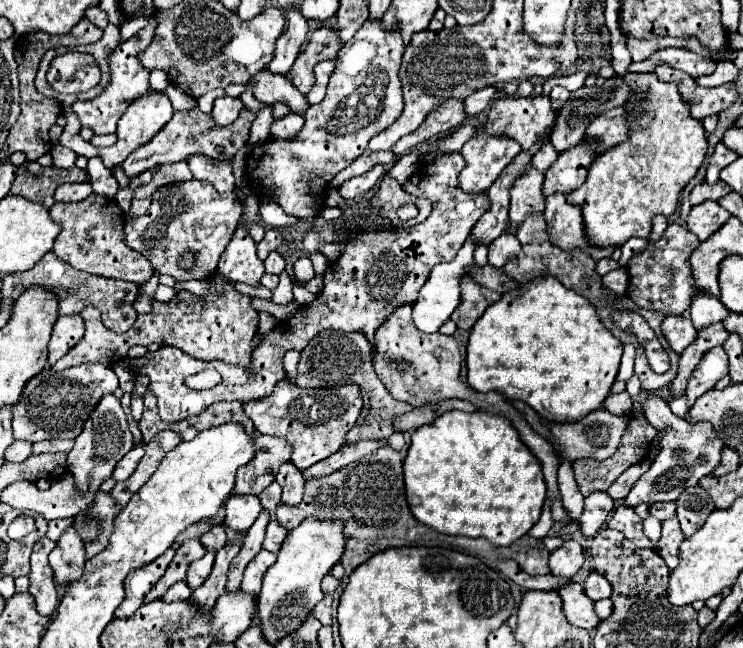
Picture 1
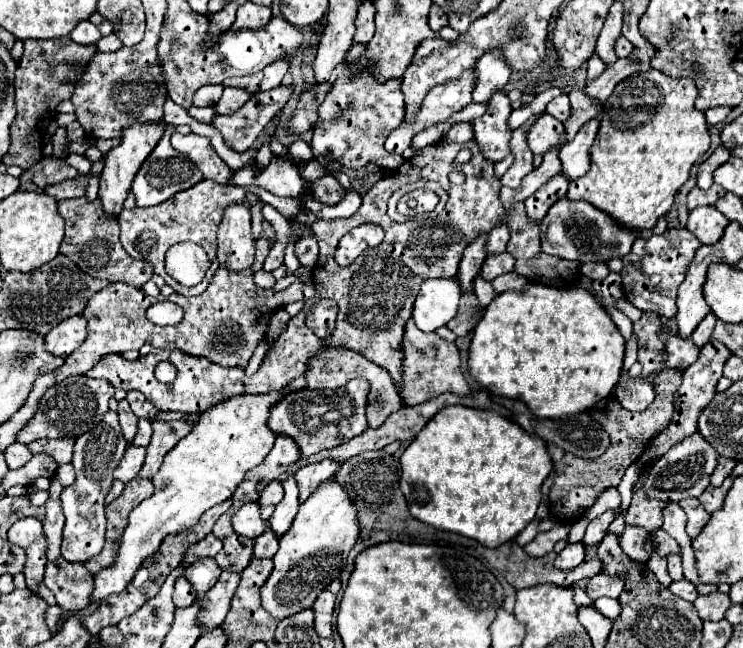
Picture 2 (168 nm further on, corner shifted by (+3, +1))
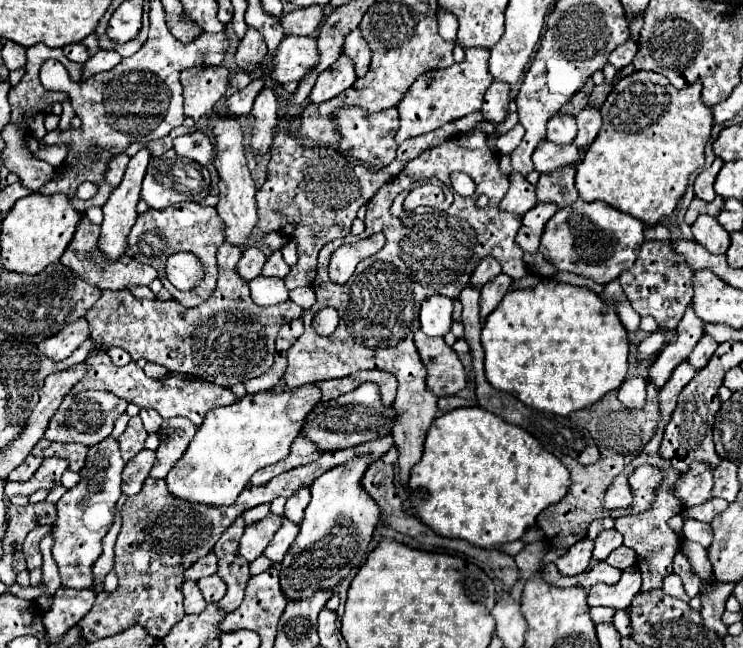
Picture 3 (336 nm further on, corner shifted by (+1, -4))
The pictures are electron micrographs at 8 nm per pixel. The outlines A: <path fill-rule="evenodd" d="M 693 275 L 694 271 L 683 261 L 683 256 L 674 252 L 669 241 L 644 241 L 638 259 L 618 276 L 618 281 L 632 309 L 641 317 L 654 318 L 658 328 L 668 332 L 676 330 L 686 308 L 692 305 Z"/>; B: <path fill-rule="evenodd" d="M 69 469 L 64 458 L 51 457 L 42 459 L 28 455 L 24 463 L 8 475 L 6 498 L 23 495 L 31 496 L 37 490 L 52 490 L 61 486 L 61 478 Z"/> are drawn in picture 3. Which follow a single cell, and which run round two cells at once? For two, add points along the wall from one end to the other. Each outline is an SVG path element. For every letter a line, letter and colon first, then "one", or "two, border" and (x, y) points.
A: one
B: two, border (43, 459), (29, 479), (25, 481), (8, 481)

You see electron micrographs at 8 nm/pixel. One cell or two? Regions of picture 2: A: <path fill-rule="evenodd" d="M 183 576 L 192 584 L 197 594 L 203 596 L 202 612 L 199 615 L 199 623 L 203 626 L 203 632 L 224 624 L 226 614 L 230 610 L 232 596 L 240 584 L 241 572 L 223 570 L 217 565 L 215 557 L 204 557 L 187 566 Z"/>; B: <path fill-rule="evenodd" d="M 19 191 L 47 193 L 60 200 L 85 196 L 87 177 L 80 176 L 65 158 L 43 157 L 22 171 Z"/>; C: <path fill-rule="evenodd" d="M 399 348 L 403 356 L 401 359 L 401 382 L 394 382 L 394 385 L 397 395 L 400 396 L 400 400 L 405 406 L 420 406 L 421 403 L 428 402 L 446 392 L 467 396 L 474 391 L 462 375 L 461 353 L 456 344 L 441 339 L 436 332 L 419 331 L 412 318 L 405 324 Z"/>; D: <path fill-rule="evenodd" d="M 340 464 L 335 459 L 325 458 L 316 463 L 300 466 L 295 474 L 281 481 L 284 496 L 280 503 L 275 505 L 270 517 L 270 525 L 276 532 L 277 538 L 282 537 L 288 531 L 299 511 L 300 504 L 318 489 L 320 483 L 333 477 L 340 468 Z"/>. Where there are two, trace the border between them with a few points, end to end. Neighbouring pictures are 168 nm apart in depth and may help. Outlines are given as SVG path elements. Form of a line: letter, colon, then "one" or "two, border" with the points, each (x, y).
A: two, border (222, 569), (216, 582), (201, 594)
B: two, border (78, 173), (74, 178), (49, 185), (45, 191)
C: one
D: two, border (294, 474), (298, 499), (301, 503)

